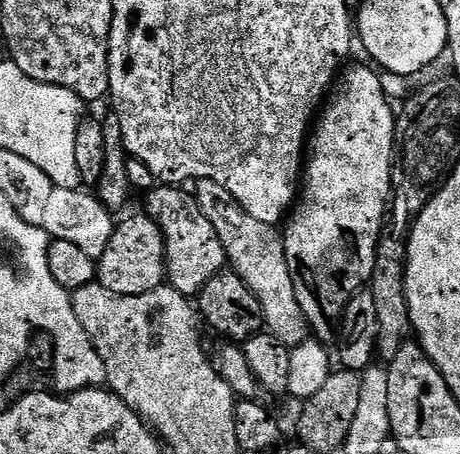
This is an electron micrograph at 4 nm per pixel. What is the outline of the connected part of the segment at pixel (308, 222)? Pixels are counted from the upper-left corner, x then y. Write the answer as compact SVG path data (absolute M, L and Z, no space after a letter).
M354 65L350 70L347 68L341 74L340 84L333 90L334 98L332 93L325 102L312 133L315 157L311 161L309 158L305 166L304 188L296 212L285 222L286 258L292 283L296 287L296 299L300 299L300 307L313 336L323 343L330 343L333 337L335 340L348 303L370 284L378 240L382 237L382 227L388 217L388 202L392 197L396 164L396 109L390 106L386 98L388 89L384 81L378 78L379 70L371 68L366 65Z

